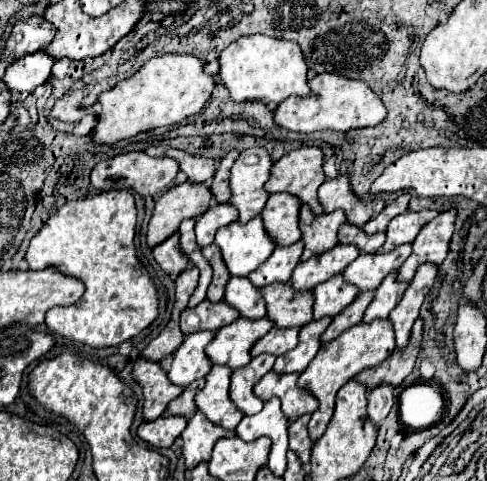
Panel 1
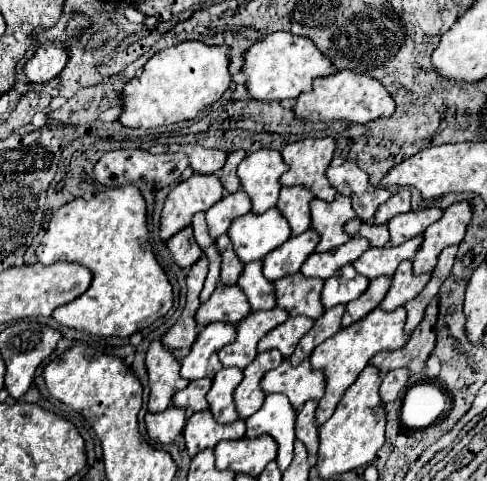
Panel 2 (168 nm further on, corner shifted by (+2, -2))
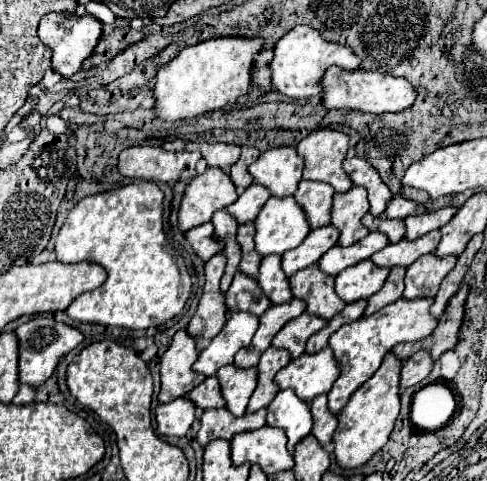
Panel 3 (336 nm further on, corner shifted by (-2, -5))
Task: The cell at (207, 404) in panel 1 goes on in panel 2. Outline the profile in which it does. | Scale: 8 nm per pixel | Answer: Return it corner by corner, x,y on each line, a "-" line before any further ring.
222,367
214,375
212,389
208,391
208,403
210,403
210,411
216,417
216,421
232,423
238,419
232,395
242,379
244,375
242,375
242,369
238,367

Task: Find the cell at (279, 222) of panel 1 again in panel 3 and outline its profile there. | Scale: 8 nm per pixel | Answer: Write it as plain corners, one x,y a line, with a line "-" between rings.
302,180
298,184
298,190
294,192
294,198
302,206
310,230
330,224
332,196
334,196
334,190
332,190
330,184
308,182
308,180

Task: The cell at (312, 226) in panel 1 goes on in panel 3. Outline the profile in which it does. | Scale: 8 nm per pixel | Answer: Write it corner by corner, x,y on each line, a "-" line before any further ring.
354,186
348,192
334,196
332,226
340,230
338,246
350,246
368,236
368,230
360,222
366,212
368,212
368,198
364,188

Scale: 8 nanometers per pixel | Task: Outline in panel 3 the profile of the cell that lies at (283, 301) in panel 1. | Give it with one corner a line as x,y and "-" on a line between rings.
316,264
290,276
292,296
306,302
306,312
330,320
346,304
334,292
334,278
320,272

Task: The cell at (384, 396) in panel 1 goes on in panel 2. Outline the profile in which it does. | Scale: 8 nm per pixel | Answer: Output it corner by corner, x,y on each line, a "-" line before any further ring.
392,369
390,373
384,375
382,379
382,385
380,385
380,395
384,399
384,403
392,403
398,393
408,385
410,381
410,371
408,369

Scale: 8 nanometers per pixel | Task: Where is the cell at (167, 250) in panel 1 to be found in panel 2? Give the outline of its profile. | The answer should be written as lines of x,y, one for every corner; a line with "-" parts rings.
192,227
182,229
180,233
176,233
166,243
168,243
168,249
170,249
174,261
180,267
184,267
184,269
190,267
190,265
194,265
202,257
202,249
200,249
200,245
194,239
194,229

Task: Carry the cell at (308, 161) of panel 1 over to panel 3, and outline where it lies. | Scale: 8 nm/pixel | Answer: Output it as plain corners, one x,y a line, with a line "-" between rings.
322,128
300,140
296,150
304,160
302,180
332,184
336,192
348,192
352,188
350,178
342,170
342,162
348,152
346,134

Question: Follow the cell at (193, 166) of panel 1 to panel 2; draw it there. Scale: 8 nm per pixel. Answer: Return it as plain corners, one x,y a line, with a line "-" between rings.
172,145
170,151
184,151
188,155
194,171
202,173
202,175
220,171
228,157
228,153
222,149
206,149
200,145

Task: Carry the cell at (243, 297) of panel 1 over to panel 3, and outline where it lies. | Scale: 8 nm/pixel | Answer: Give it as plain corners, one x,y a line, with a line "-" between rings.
264,256
256,280
270,304
286,304
288,300
292,300
288,278
280,268
280,256

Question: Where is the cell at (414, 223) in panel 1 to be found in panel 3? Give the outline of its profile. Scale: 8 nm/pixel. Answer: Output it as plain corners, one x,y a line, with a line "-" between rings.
448,206
448,208
442,208
438,212
420,214
420,216
408,216
408,218
404,218
404,224
406,224
406,236
404,238
406,240
416,240
426,232
438,230
444,224
448,224
454,214
456,214
456,208

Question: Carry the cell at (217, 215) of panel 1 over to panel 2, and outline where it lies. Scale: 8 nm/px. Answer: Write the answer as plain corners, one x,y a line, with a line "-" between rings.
242,189
236,193
228,193
224,195
224,199
220,199
216,205
212,205
206,211
206,221
208,221
208,229
212,233
212,237
220,237
220,233
226,233
232,225
232,221
236,217
242,217
244,213
248,213
252,209
252,201
248,197
248,193
244,193

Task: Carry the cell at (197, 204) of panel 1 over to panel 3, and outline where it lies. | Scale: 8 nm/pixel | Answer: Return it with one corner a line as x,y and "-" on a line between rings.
206,168
204,174
196,176
182,196
178,210
178,230
188,232
204,222
210,222
212,214
226,208
238,198
236,186
232,184
228,172
220,168

